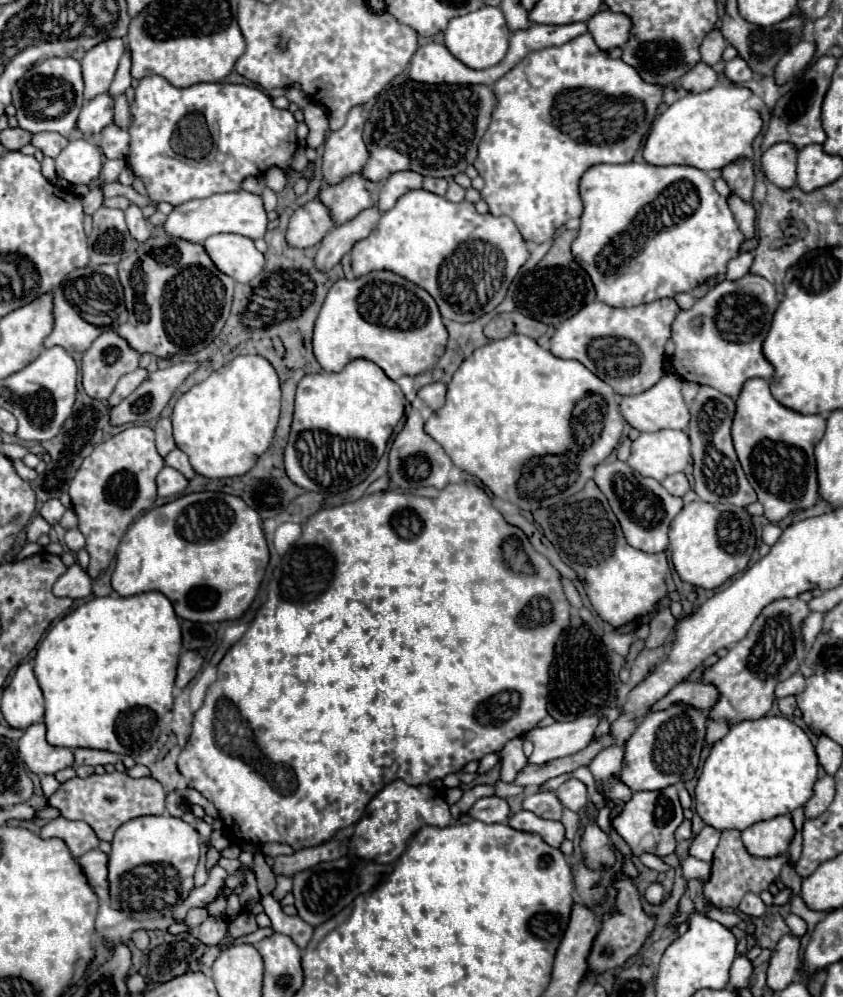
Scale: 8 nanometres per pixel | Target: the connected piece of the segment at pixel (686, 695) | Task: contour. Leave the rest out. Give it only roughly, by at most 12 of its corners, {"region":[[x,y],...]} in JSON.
{"region":[[702,681],[678,683],[652,711],[676,701],[696,709],[712,709],[718,701],[716,685]]}

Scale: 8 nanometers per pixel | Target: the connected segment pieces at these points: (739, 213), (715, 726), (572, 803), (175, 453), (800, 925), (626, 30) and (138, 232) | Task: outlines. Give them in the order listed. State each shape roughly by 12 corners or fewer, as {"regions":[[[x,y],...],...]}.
{"regions":[[[736,195],[730,209],[746,239],[754,237],[756,211]],[[726,719],[710,721],[706,743],[714,745],[730,729]],[[570,777],[556,789],[560,803],[582,811],[588,803],[588,789]],[[178,447],[172,449],[164,461],[166,465],[192,479],[196,473],[188,457]],[[788,915],[784,921],[792,935],[806,933],[806,923],[798,915]],[[610,9],[596,13],[588,29],[600,49],[622,47],[630,17]],[[130,205],[126,223],[130,235],[144,243],[150,237],[150,225],[142,209]]]}

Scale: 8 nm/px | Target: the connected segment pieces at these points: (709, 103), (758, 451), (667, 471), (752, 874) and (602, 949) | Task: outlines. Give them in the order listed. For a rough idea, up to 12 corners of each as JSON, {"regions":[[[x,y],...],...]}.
{"regions":[[[752,91],[688,93],[654,119],[650,165],[722,169],[752,157]],[[748,379],[732,439],[764,517],[820,499],[814,447],[802,415]],[[660,429],[632,441],[628,465],[666,479],[690,463],[684,431]],[[722,831],[704,899],[736,909],[778,879],[788,855],[752,857]],[[630,879],[604,919],[588,979],[638,953],[654,927]]]}

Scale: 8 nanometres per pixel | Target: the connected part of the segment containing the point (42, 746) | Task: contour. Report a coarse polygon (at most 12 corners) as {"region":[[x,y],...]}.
{"region":[[44,723],[24,729],[18,751],[36,775],[72,767],[74,751],[46,741]]}

